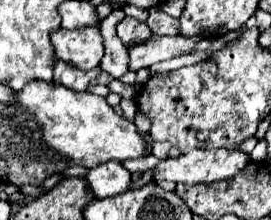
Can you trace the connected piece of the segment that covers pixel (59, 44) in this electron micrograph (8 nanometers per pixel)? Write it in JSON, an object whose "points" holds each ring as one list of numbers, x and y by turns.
{"points":[[98,27,56,29,50,33,56,57,78,69,94,69,104,55,102,35]]}

